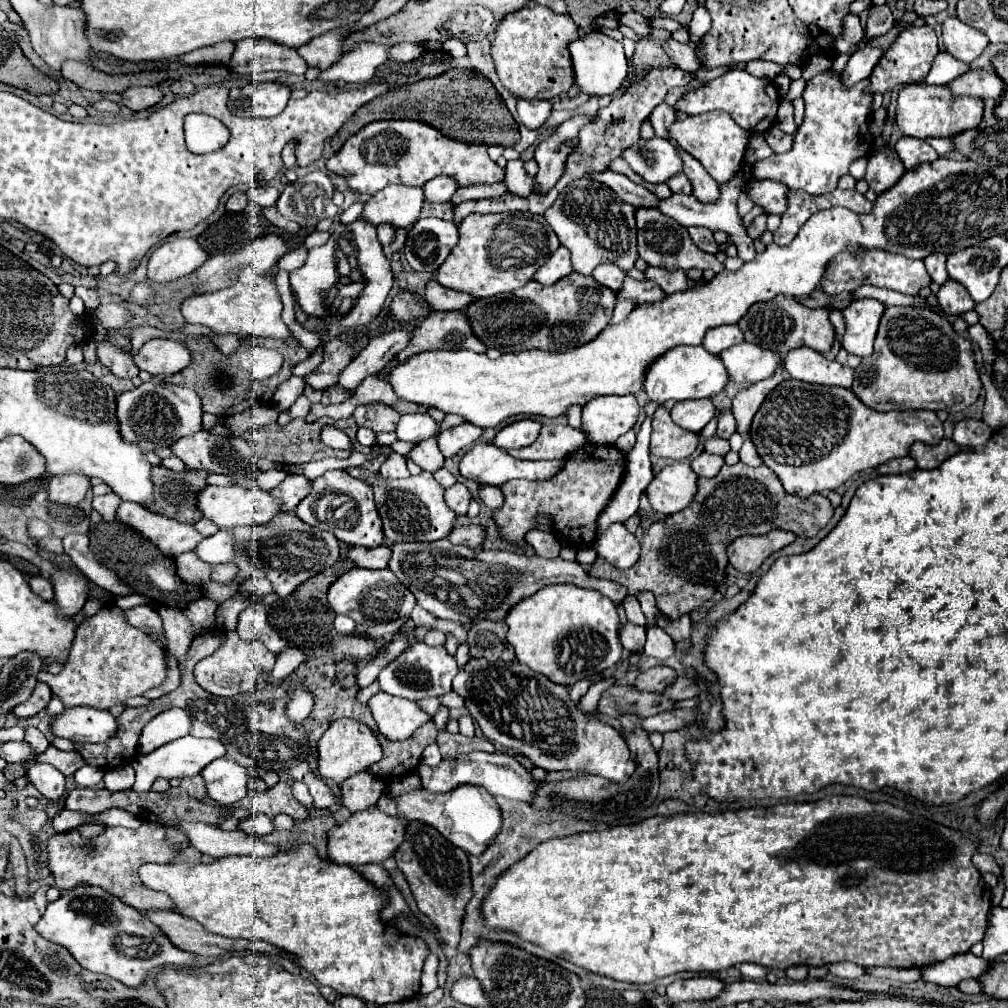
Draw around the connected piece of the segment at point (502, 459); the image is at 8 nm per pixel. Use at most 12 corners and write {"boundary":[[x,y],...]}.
{"boundary":[[476,444],[460,474],[488,486],[548,480],[562,460],[518,460]]}

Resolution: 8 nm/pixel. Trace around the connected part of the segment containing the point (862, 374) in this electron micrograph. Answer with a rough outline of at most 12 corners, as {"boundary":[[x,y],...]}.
{"boundary":[[888,306],[852,392],[870,408],[960,412],[982,384],[936,312]]}

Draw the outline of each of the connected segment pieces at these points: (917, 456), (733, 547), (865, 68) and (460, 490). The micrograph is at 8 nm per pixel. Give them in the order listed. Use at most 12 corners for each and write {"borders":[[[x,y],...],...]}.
{"borders":[[[952,440],[912,444],[918,468],[936,468],[962,448]],[[786,530],[740,536],[728,546],[730,564],[744,574],[792,544]],[[866,44],[848,60],[842,82],[854,86],[868,78],[882,48]],[[462,482],[446,490],[446,504],[466,516],[472,494]]]}

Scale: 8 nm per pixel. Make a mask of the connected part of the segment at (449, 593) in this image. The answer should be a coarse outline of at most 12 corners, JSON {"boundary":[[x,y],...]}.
{"boundary":[[392,544],[388,568],[436,618],[504,620],[550,584],[626,588],[562,558]]}

